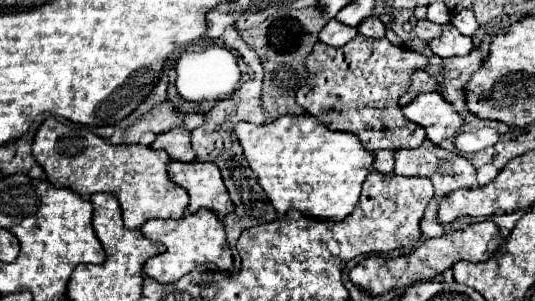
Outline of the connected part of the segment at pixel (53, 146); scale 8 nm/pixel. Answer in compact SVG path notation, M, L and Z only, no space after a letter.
M53 116L37 130L33 156L53 186L69 188L83 198L89 198L95 192L113 194L121 204L123 222L129 230L141 228L149 218L181 218L189 204L189 194L167 176L171 158L163 150L141 144L113 146L87 128L63 124Z

